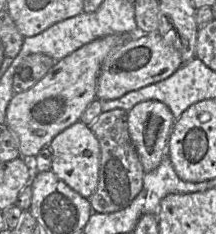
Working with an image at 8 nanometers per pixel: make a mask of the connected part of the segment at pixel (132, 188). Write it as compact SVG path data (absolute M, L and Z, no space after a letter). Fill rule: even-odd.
M113 109L102 112L89 125L100 144L97 187L89 198L94 213L113 213L131 204L143 187L144 168L128 131L128 112Z

